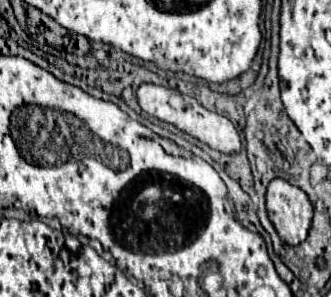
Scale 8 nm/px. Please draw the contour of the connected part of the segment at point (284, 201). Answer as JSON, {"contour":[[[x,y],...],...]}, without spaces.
{"contour":[[[275,178],[267,188],[267,212],[277,234],[289,246],[297,246],[307,238],[313,204],[301,188]]]}

